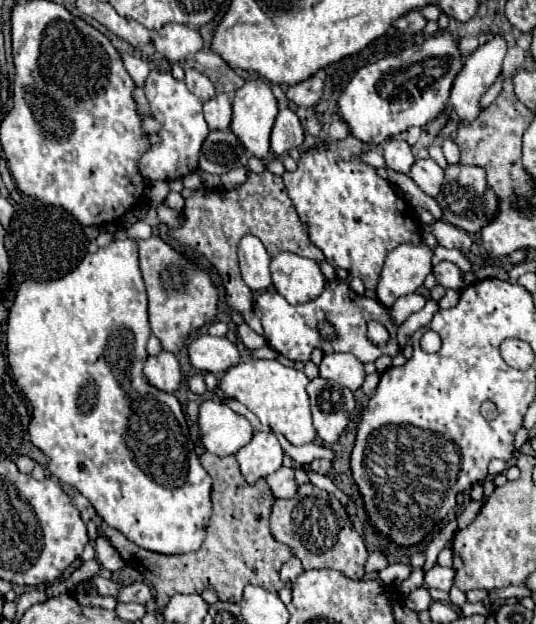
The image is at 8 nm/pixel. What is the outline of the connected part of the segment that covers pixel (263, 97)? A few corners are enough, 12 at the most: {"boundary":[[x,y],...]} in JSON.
{"boundary":[[260,78],[238,88],[230,130],[270,156],[278,104]]}

